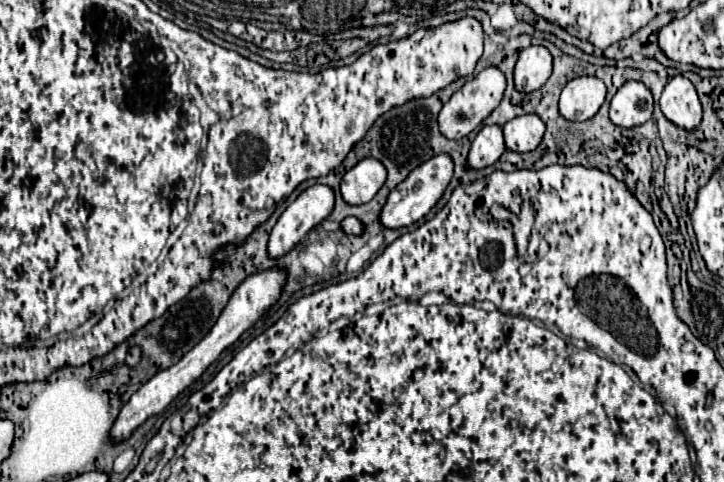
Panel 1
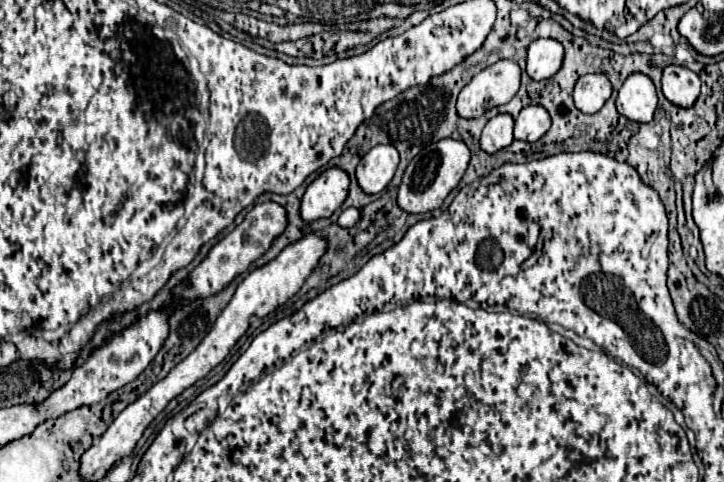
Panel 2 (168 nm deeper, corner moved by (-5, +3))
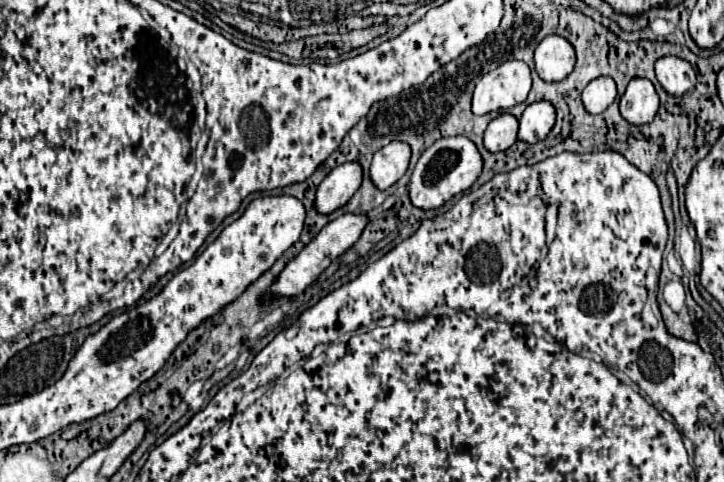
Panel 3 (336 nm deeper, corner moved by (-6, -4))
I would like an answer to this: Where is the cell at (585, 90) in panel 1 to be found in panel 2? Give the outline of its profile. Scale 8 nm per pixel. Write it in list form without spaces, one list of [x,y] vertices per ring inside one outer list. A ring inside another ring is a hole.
[[[603,73],[579,77],[573,89],[575,107],[583,113],[597,113],[609,97],[611,97],[611,83]]]

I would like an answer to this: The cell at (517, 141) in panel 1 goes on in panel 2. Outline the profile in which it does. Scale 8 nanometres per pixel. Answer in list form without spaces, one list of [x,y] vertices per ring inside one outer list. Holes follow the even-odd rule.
[[[529,105],[521,109],[519,117],[515,119],[515,139],[519,141],[537,141],[541,139],[551,127],[551,117],[545,107]]]

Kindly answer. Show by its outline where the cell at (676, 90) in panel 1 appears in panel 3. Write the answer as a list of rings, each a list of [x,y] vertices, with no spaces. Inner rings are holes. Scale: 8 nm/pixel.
[[[664,56],[656,60],[656,78],[672,96],[682,96],[696,84],[696,72],[692,64],[678,56]]]

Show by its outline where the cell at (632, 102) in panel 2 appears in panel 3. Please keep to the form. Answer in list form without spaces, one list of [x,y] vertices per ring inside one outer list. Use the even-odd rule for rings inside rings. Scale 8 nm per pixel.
[[[632,78],[620,98],[620,114],[630,124],[648,124],[658,112],[658,94],[648,78]]]

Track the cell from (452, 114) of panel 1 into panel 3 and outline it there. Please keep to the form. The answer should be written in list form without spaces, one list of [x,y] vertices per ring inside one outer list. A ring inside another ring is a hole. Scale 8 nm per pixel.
[[[508,60],[488,72],[474,88],[472,112],[488,114],[522,104],[532,88],[532,76],[526,62]]]

